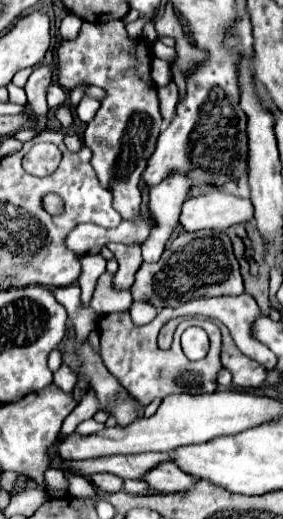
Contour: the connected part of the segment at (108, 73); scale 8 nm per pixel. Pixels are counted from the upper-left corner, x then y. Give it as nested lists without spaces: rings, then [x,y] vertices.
[[[123,20],[83,22],[77,38],[63,40],[57,48],[57,78],[63,88],[99,86],[105,90],[101,108],[83,132],[83,142],[91,148],[91,166],[103,188],[113,194],[117,212],[133,220],[141,204],[139,180],[155,150],[161,128],[161,112],[156,87],[151,80],[151,48],[143,38],[131,38]]]

